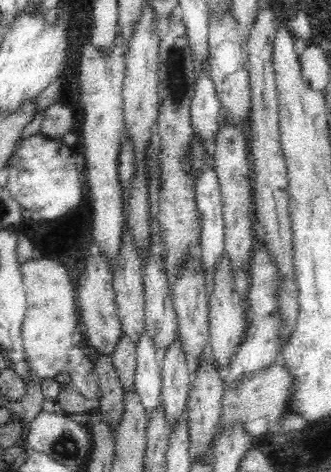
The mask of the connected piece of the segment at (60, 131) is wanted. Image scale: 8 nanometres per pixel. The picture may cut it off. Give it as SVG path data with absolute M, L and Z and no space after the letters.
M60 100L42 111L40 132L48 137L62 139L75 128L75 114Z

